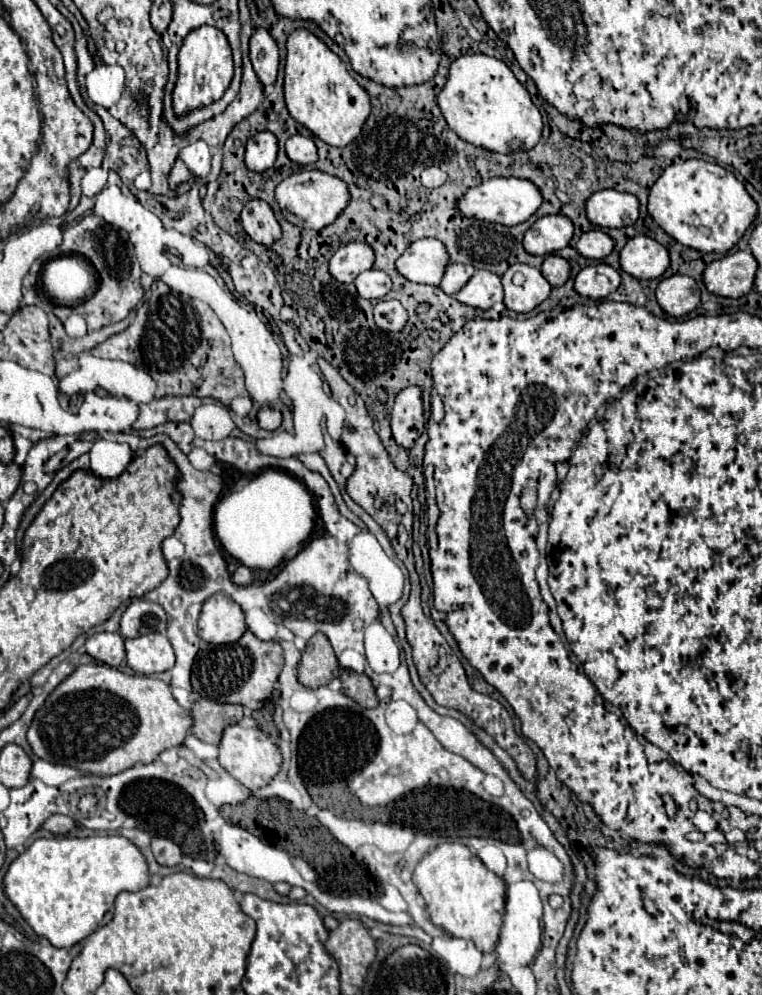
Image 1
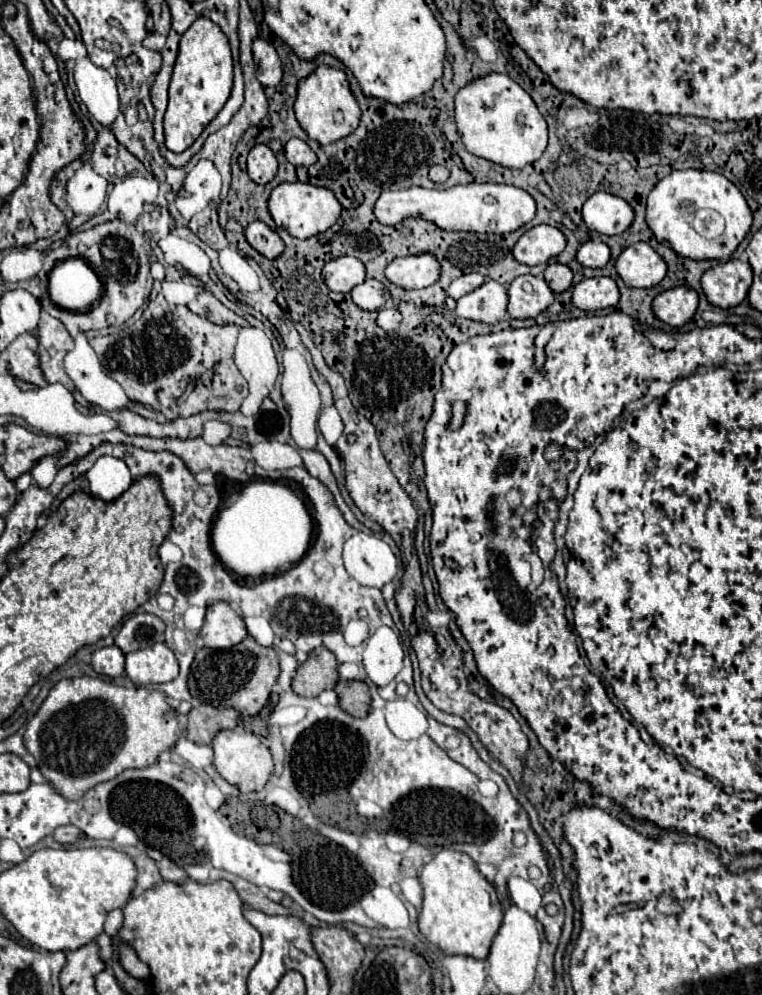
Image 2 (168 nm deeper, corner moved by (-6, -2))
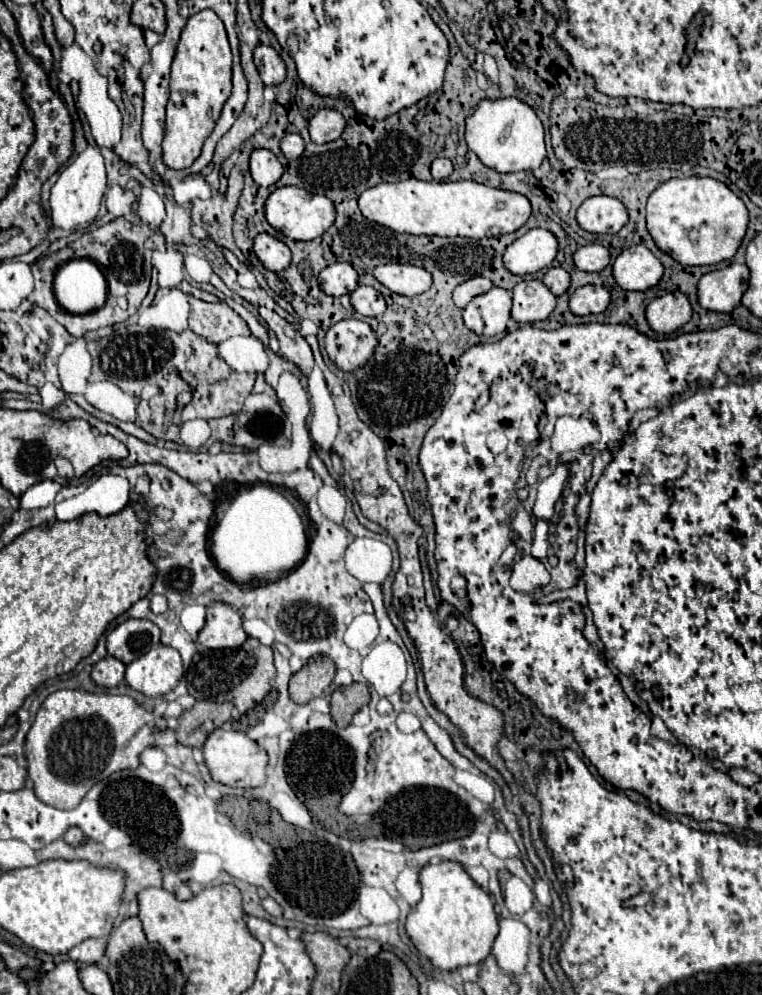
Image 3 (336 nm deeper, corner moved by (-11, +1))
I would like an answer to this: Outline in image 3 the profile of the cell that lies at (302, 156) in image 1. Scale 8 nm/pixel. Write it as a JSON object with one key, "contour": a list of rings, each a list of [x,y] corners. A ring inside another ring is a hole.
{"contour":[[[288,134],[280,140],[280,148],[282,148],[282,154],[288,158],[288,160],[296,160],[302,156],[304,152],[304,140],[300,134]]]}

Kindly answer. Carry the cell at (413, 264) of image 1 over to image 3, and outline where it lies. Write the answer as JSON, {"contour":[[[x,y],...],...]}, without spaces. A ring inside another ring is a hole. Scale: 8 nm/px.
{"contour":[[[384,264],[374,268],[374,276],[388,290],[402,296],[416,296],[432,286],[432,274],[414,264]]]}

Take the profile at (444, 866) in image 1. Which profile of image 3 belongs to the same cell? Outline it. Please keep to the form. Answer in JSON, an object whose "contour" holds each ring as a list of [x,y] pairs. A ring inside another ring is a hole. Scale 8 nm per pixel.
{"contour":[[[442,860],[440,864],[428,864],[420,870],[420,886],[422,886],[422,900],[410,910],[406,920],[406,932],[420,950],[422,956],[430,958],[430,962],[438,970],[454,970],[466,964],[480,964],[492,950],[492,940],[498,932],[498,914],[494,912],[492,896],[482,890],[464,870],[460,862]]]}

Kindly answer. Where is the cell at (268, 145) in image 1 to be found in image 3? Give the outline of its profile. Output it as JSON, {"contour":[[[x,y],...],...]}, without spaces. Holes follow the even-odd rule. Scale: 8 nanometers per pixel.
{"contour":[[[258,148],[250,156],[250,172],[256,184],[268,188],[282,176],[282,164],[278,162],[276,154],[268,148]]]}

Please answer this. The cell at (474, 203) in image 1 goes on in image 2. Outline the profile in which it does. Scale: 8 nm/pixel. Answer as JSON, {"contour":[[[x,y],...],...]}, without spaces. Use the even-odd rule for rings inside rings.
{"contour":[[[469,183],[449,189],[409,187],[401,191],[383,191],[375,201],[373,215],[383,225],[397,225],[407,217],[421,217],[435,223],[443,231],[473,231],[473,233],[511,233],[535,217],[535,199],[513,185]]]}

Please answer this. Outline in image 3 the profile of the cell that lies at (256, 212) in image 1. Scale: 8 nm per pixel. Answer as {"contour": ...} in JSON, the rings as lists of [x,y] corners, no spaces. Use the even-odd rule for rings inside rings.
{"contour":[[[266,232],[258,234],[256,240],[254,240],[254,254],[258,256],[258,260],[268,268],[268,270],[274,270],[274,272],[280,272],[284,268],[288,268],[290,264],[290,248],[278,240],[276,236],[270,236]]]}

